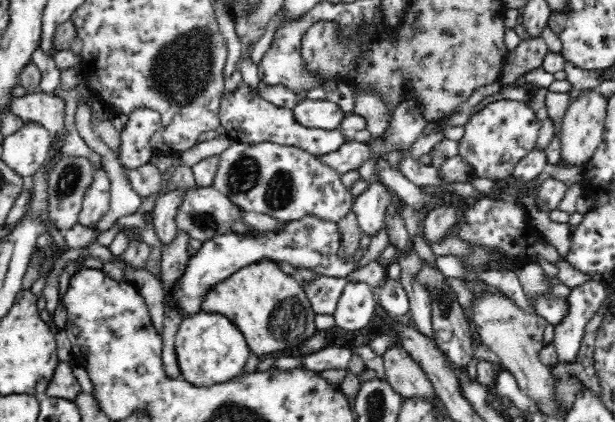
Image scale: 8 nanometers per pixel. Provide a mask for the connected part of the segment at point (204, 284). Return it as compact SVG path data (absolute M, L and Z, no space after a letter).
M314 215L303 216L303 219L285 222L281 233L261 232L258 238L241 233L228 233L215 236L203 242L197 253L191 257L182 277L171 287L166 306L177 310L182 320L202 312L202 304L206 296L214 290L218 283L230 278L240 268L253 263L260 263L263 259L290 263L296 269L310 268L320 275L348 279L357 268L353 261L340 260L338 247L340 246L338 225L332 221L324 221Z

